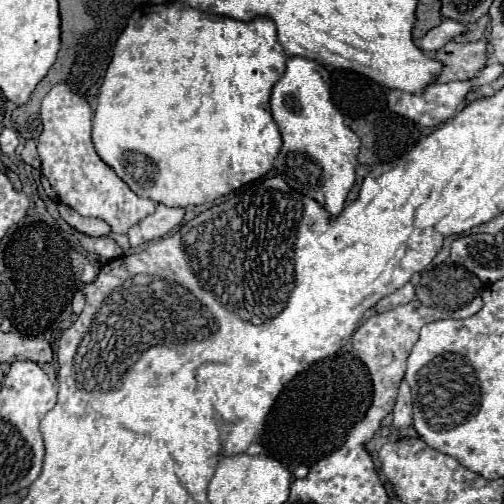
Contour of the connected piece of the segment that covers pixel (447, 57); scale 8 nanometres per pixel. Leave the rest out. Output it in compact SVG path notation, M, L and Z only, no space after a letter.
M487 40L477 42L449 42L435 52L435 58L445 62L437 82L469 80L487 64Z

